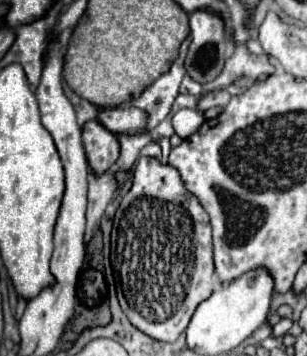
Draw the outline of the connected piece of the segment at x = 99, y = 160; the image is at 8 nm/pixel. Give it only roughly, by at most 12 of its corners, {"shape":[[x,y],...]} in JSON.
{"shape":[[97,121],[85,123],[89,165],[105,173],[119,157],[117,137]]}

